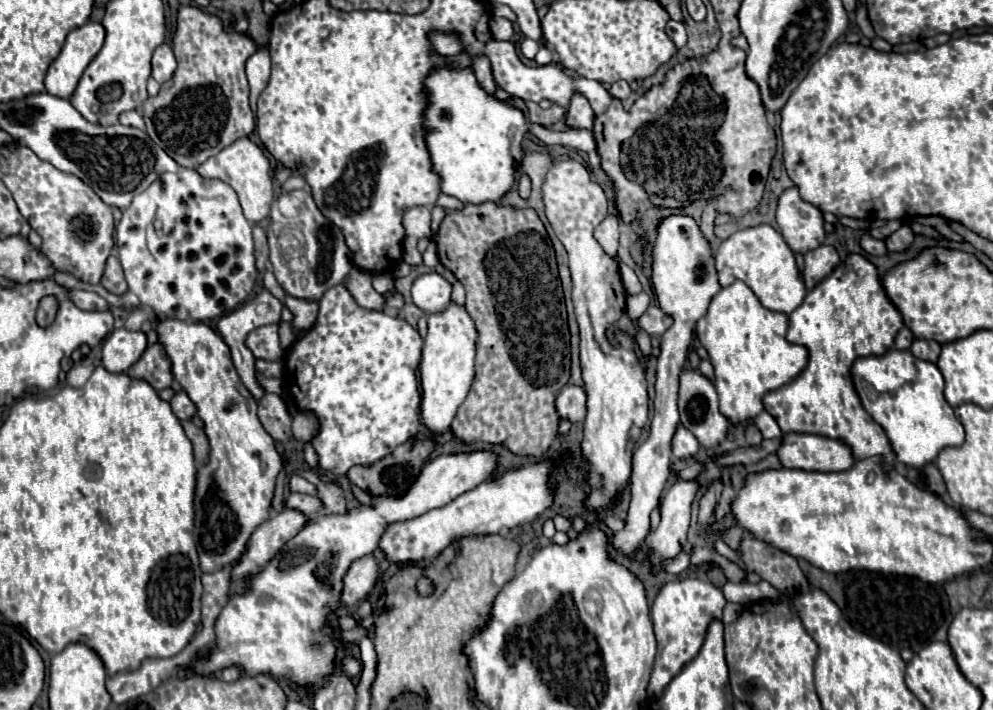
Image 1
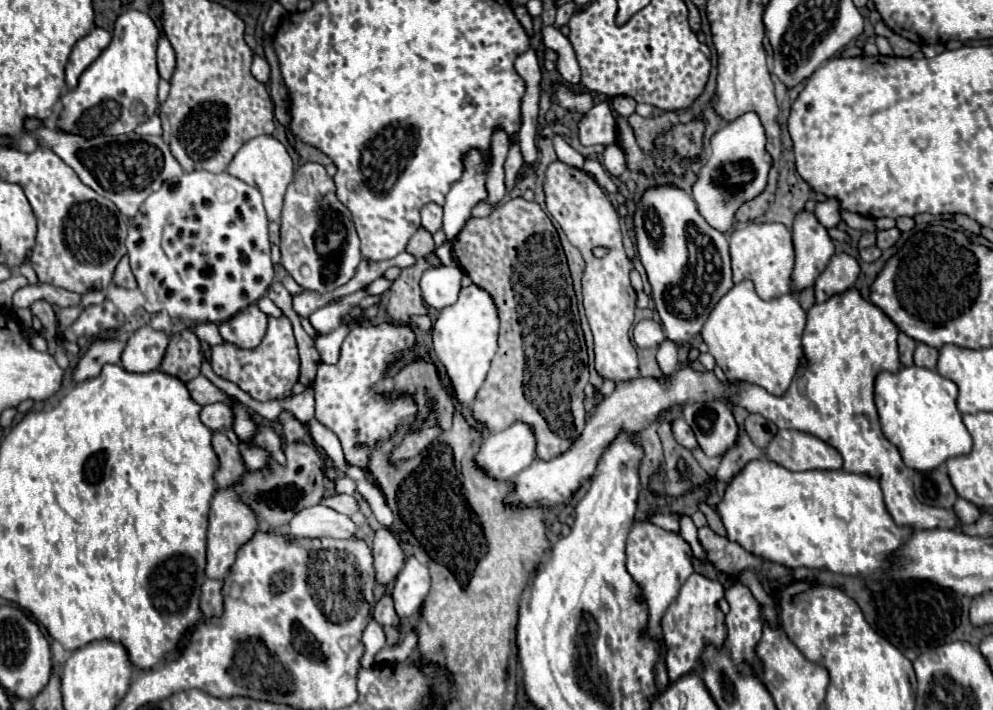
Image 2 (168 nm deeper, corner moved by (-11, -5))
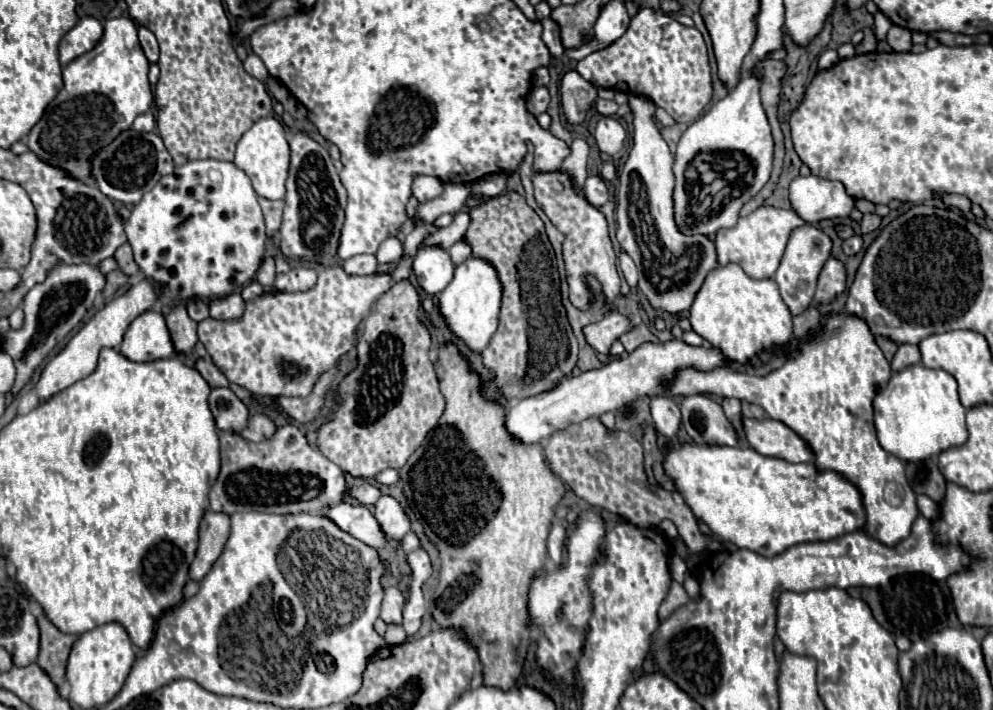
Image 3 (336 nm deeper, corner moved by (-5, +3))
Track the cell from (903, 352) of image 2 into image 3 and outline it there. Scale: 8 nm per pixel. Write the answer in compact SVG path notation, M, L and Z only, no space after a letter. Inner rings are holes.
M875 337L875 343L877 343L877 345L879 345L879 349L883 351L885 359L887 359L887 361L891 361L891 359L893 359L893 355L895 355L895 351L897 351L897 345L895 345L893 341L885 339L885 337Z

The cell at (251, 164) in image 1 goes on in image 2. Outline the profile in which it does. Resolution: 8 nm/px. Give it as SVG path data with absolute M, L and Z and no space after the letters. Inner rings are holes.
M261 135L261 137L255 137L255 139L247 141L235 153L235 157L231 159L231 163L227 167L227 173L245 181L247 185L255 185L263 195L263 205L267 209L269 221L279 221L283 195L285 195L289 183L293 181L293 161L291 161L287 149L283 147L283 143L279 143L271 135Z

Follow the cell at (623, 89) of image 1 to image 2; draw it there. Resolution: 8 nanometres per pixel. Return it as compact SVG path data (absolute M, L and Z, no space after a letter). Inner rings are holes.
M621 95L621 97L615 97L615 99L613 99L613 109L615 109L615 113L619 113L619 115L623 115L623 117L629 117L629 115L635 111L635 107L637 107L637 103L635 103L635 99L629 97L629 95Z

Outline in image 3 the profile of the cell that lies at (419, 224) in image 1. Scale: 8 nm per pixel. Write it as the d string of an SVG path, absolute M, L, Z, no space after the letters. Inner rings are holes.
M415 175L413 179L413 195L423 203L429 199L435 199L443 193L445 183L439 181L437 177L429 177L429 175Z

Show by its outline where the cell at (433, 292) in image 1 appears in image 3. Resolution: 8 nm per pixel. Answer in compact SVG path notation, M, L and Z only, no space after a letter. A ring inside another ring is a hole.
M425 245L419 247L415 255L413 271L423 291L437 295L451 283L455 265L451 263L449 251L443 249L441 245Z

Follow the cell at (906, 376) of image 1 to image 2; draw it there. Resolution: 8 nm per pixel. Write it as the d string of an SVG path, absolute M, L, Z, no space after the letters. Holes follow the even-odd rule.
M903 367L897 373L881 371L875 379L875 405L885 437L899 449L907 467L931 471L951 457L967 455L973 447L971 435L955 405L957 385L925 367Z

